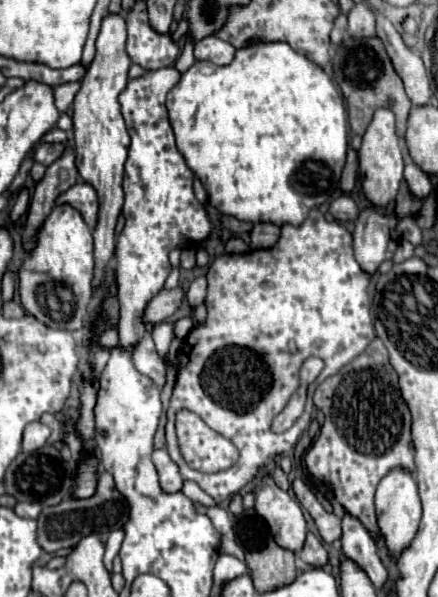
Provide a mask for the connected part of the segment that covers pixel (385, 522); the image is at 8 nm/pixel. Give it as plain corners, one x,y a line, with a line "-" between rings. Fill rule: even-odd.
394,469
380,481
380,485
376,489
376,515
378,515
380,535
384,537
388,555
392,559
398,559
400,553
406,551
410,547
412,539
416,537
420,515
422,515
418,487
410,473
406,473
404,469

